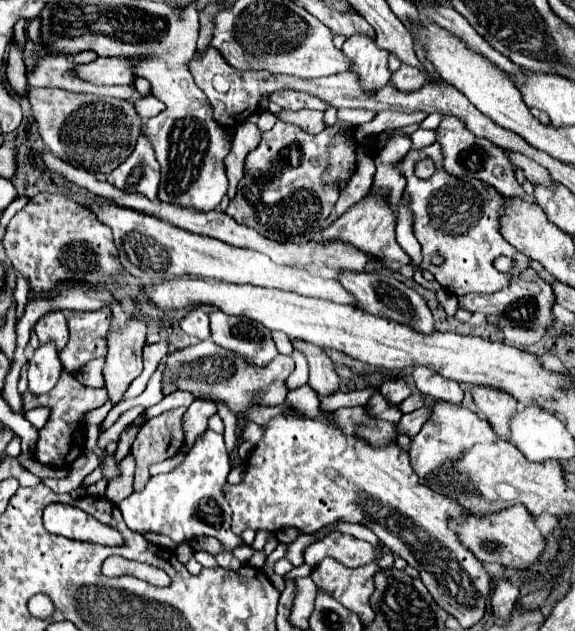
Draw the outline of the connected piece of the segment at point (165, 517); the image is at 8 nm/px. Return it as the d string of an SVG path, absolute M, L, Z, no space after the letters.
M205 431L203 437L187 451L183 463L177 469L165 475L151 477L145 489L133 491L127 499L119 503L119 509L127 527L139 533L163 533L175 543L183 543L195 537L219 539L223 551L213 555L217 565L237 571L241 563L233 557L233 549L245 545L245 541L231 531L231 507L223 497L223 485L227 483L229 471L231 467L223 435L215 431Z

